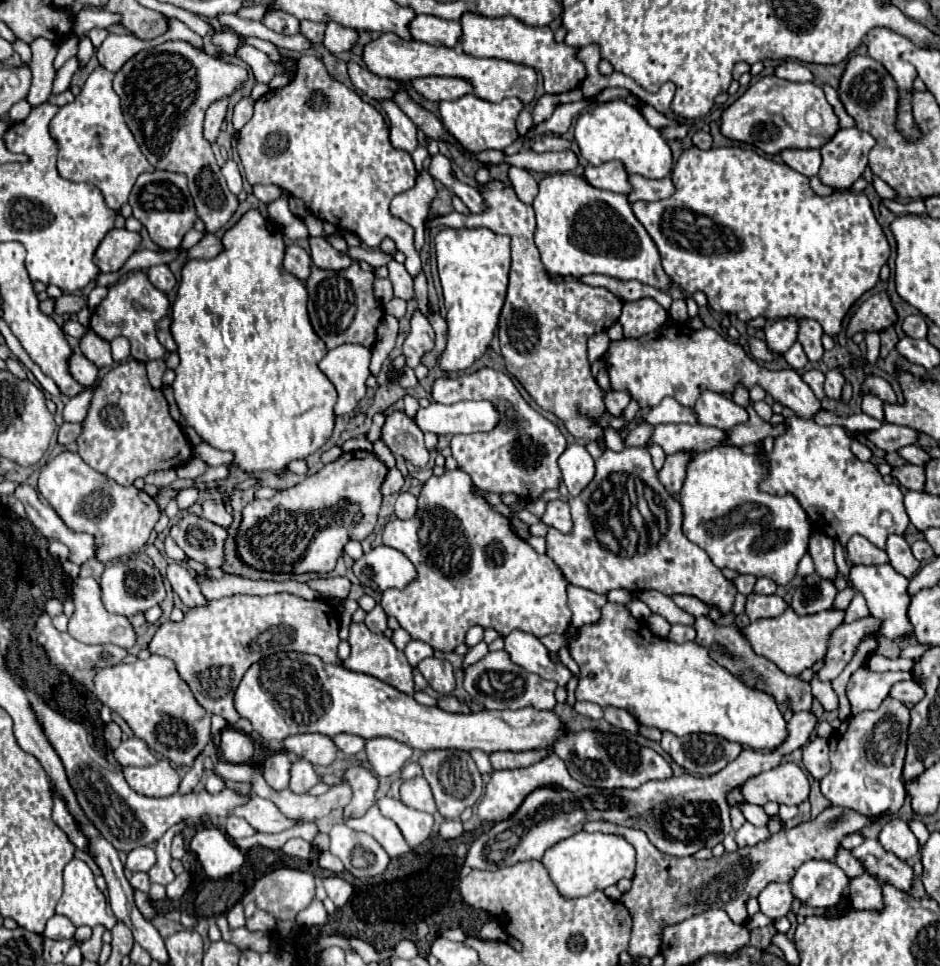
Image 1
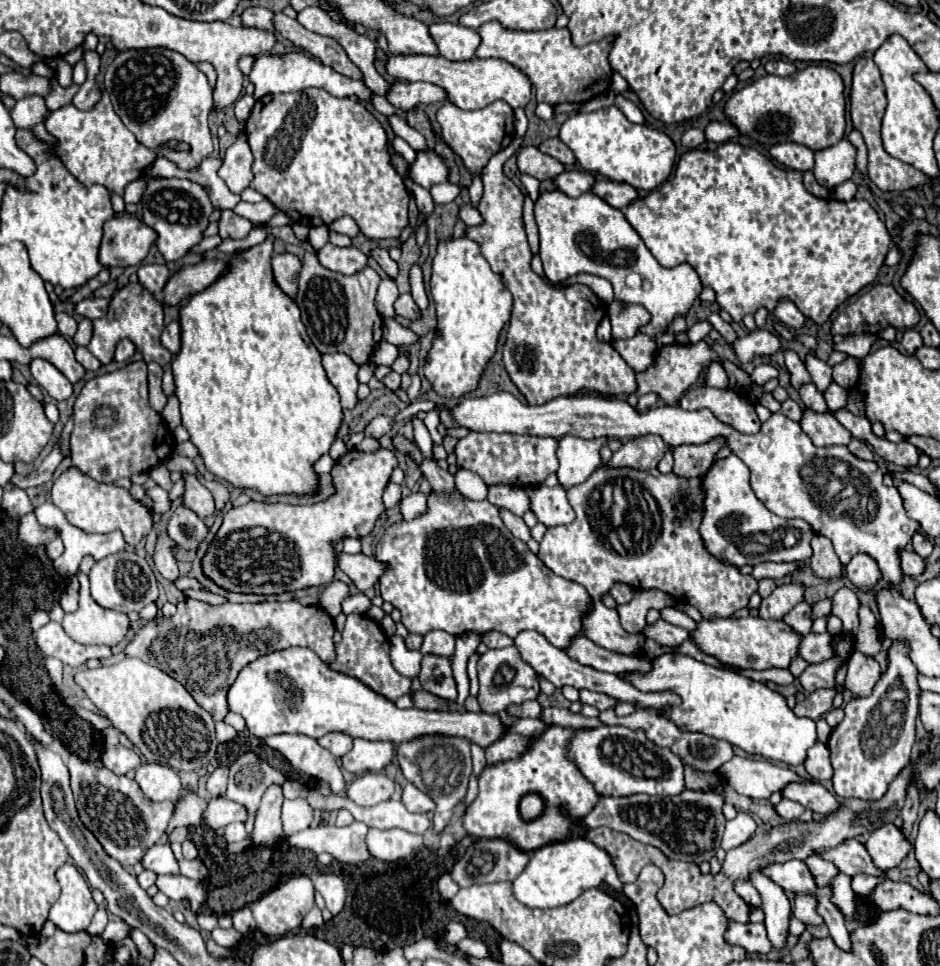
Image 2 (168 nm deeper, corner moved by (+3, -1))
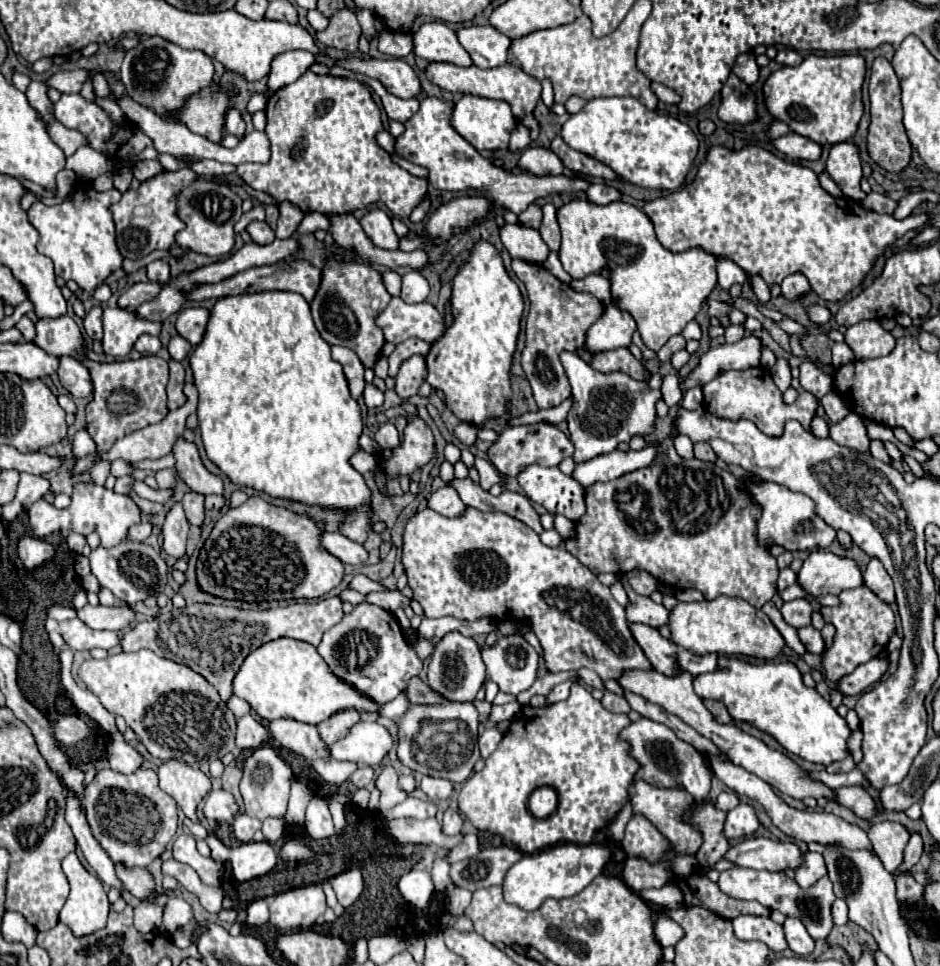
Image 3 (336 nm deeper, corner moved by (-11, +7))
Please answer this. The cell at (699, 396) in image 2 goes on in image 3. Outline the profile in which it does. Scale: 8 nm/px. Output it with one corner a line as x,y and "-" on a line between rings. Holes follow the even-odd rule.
754,366
746,370
730,370
708,382
704,388
704,408
726,420
750,420
754,422
764,434
768,436
782,436
786,420
798,420
806,430
812,430
812,418
816,416
818,410
818,398
812,392
800,392
794,404
786,404
782,398
782,392
776,388
772,382
772,376
766,368

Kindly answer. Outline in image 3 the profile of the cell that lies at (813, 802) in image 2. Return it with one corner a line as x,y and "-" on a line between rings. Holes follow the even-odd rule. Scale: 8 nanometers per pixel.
848,786
848,788
838,788
836,790
836,802
850,808
856,816
870,820
878,814
878,802
858,786

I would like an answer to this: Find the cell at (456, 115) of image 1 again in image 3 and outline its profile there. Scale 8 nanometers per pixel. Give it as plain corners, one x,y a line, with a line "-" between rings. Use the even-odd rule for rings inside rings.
464,94
456,102
456,108
454,108
454,114
452,114
452,126
478,152
480,150
504,150
504,148
508,148
510,132
516,126
516,118
512,114
510,104
506,104
502,100
490,100
490,98
480,98
480,96

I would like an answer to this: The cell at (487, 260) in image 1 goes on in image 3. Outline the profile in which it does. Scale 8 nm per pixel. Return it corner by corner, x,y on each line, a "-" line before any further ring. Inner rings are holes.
478,242
464,266
452,280
454,324
436,340
426,356
428,378
434,390
442,390
446,406
456,418
468,424
484,424
506,412
512,398
510,368
518,342
524,300
516,282
508,276
496,248

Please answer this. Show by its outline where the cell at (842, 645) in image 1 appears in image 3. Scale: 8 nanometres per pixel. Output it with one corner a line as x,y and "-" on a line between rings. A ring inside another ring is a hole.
812,626
800,628
800,630
798,630
798,638
800,638
800,642
806,646
808,652
812,652
812,654
822,654
824,642
822,642
822,636
820,636
820,632
818,632
816,628
812,628

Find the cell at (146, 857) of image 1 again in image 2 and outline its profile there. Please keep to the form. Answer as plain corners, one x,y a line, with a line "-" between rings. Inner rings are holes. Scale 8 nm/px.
154,844
142,858
142,866
156,874
178,874
178,862
170,850
170,844

